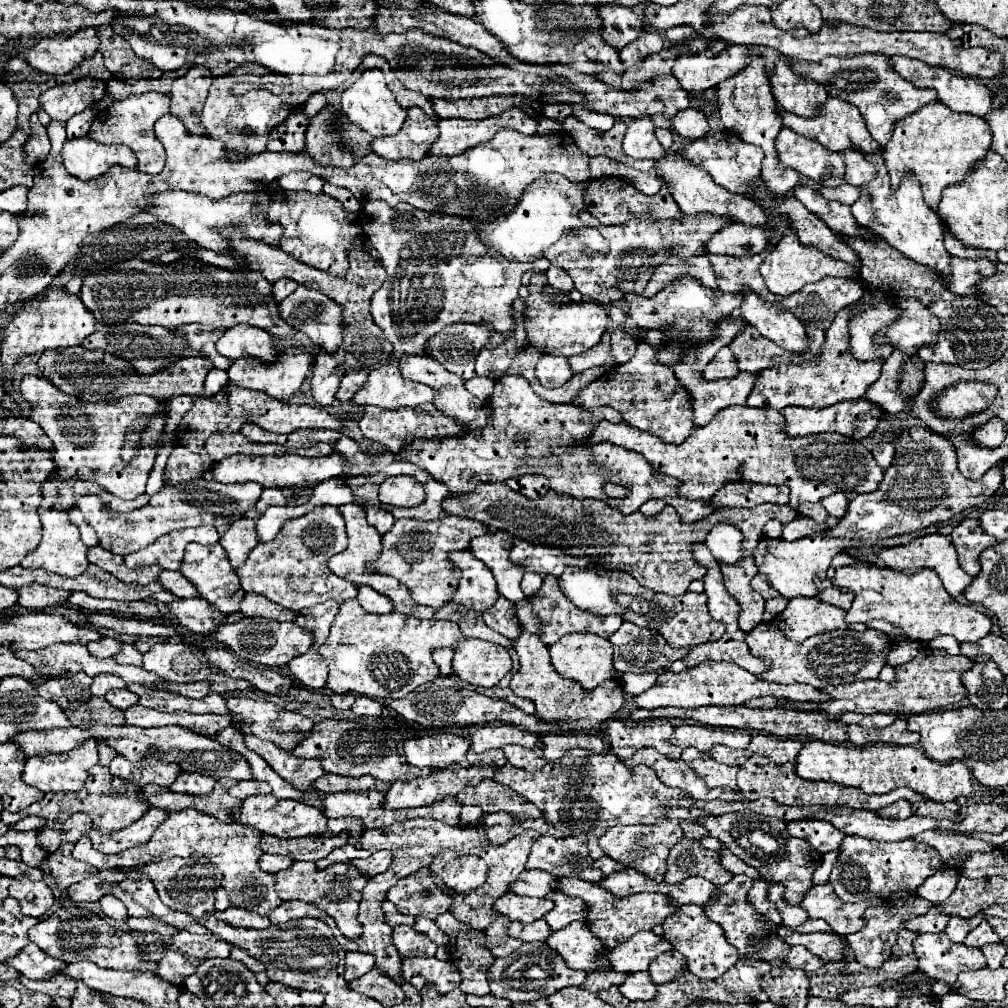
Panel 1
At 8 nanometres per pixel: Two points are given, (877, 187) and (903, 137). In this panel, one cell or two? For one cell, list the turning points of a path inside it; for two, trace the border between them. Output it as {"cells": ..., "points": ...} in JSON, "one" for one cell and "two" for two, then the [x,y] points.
{"cells":"two","points":[[880,152],[883,154],[892,186],[897,188],[900,185],[902,174],[906,172],[914,173],[921,184],[926,204],[932,210],[937,211]]}

